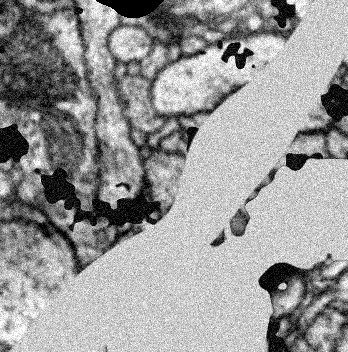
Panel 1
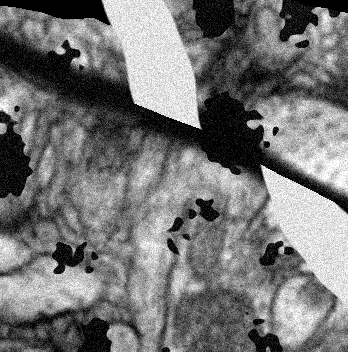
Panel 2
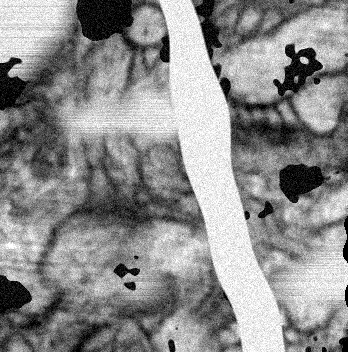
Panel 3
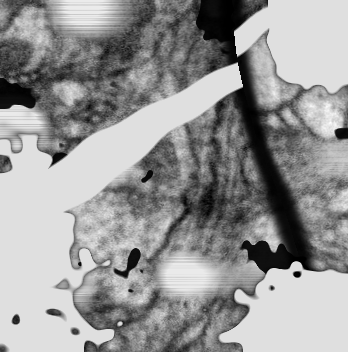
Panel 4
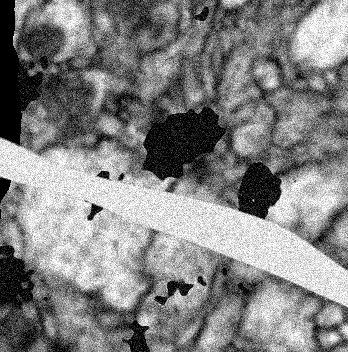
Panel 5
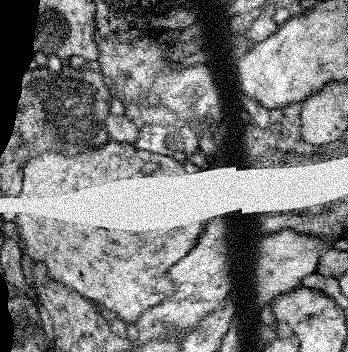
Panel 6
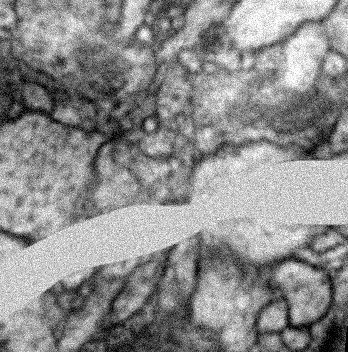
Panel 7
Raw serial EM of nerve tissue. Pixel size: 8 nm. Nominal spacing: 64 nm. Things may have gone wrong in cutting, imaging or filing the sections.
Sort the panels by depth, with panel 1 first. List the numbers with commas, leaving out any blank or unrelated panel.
1, 2, 3, 4, 5, 6, 7

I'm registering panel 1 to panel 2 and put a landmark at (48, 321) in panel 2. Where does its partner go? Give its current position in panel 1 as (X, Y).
(210, 41)

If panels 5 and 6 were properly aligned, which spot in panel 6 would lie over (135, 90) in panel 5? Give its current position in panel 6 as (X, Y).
(144, 97)

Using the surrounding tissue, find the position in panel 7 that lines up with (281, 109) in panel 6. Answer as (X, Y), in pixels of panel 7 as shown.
(255, 55)

